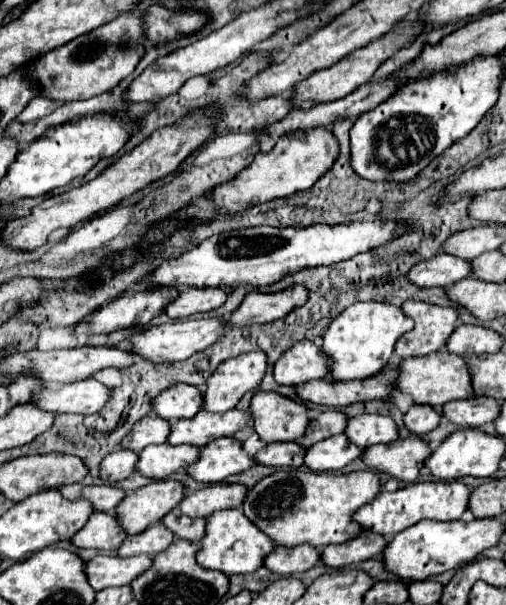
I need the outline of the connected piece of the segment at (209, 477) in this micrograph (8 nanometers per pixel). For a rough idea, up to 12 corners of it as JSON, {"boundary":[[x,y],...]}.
{"boundary":[[236,437],[214,439],[186,471],[220,483],[256,461]]}

